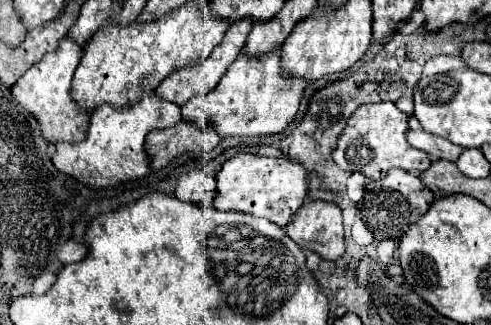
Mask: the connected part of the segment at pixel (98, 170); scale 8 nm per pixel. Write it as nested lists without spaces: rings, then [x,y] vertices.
[[[147,91],[137,103],[125,105],[121,109],[105,103],[91,113],[89,135],[81,143],[55,143],[53,165],[71,177],[91,185],[91,187],[111,187],[121,181],[131,181],[145,177],[149,173],[149,155],[145,151],[145,137],[153,129],[165,129],[181,119],[181,107],[165,101],[157,91]]]

